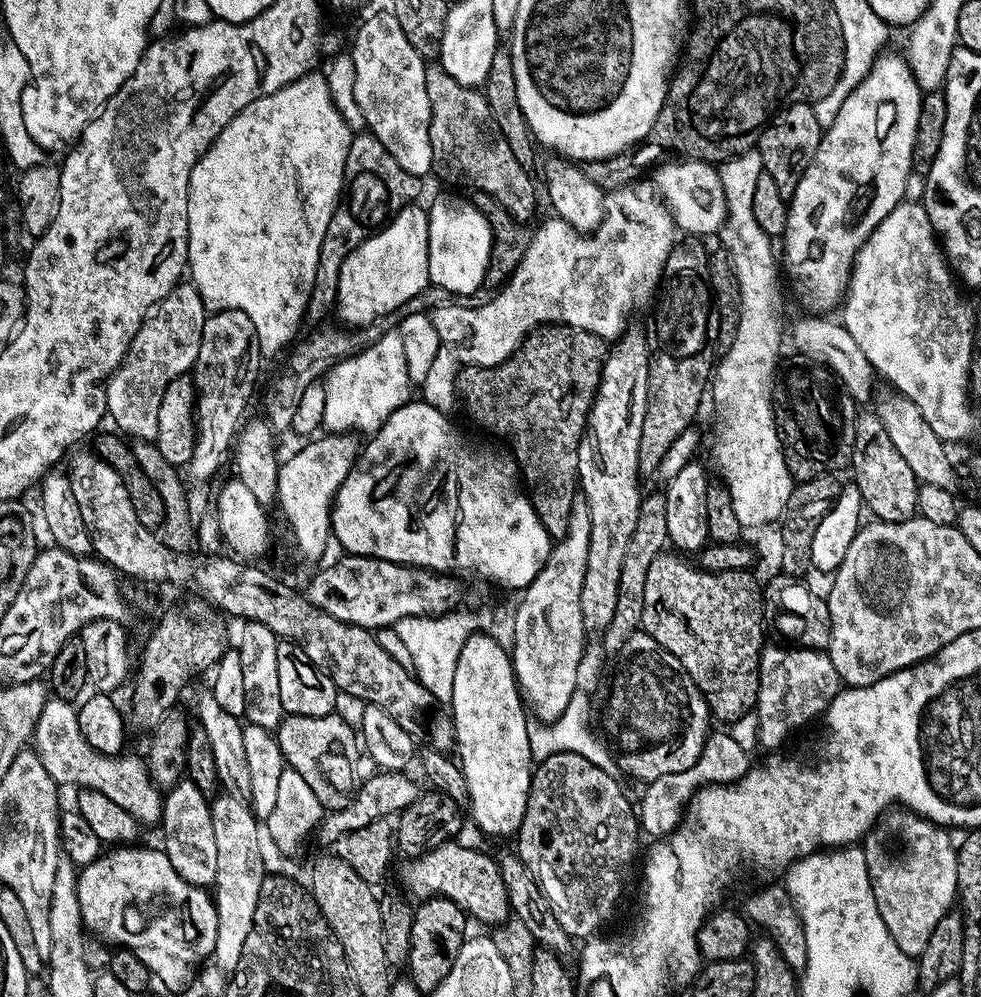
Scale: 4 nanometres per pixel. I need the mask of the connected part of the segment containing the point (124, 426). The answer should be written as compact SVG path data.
M191 282L177 284L170 290L170 294L166 294L166 298L145 316L138 334L134 334L130 342L124 361L120 363L116 373L108 379L108 416L117 424L115 427L125 437L132 440L155 441L158 434L158 406L162 406L162 394L166 394L166 386L170 386L174 378L193 371L198 358L198 346L202 342L202 326L205 319L204 303L195 284Z

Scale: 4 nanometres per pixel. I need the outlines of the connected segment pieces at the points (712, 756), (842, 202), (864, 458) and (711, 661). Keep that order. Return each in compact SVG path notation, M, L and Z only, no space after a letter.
M713 731L704 744L702 754L690 770L678 774L666 774L666 778L647 781L644 797L638 800L638 824L644 828L652 838L664 838L676 831L682 823L682 817L692 802L693 796L701 788L707 788L713 784L730 784L746 775L750 767L750 753L742 750L734 738L725 734Z
M884 54L877 59L876 63L866 74L864 80L854 89L854 91L846 97L842 102L842 110L838 110L838 114L834 118L834 122L829 128L823 129L820 137L820 145L814 154L814 158L806 166L806 170L802 174L802 178L798 182L798 186L794 190L794 194L787 201L788 217L786 218L786 230L782 237L784 243L784 256L782 252L782 268L788 271L790 279L796 283L796 288L800 291L800 300L808 307L807 311L812 314L828 314L832 307L839 305L844 299L844 294L848 290L848 278L852 274L852 267L856 261L856 256L862 250L862 246L866 242L866 238L870 238L870 234L874 234L874 230L878 226L878 222L882 222L882 218L886 218L886 214L890 214L890 210L894 210L894 206L898 206L904 200L904 191L906 190L906 178L912 170L912 151L914 150L914 138L918 130L918 114L920 113L921 91L918 82L912 77L912 71L908 69L908 62L903 55L888 56Z
M861 411L856 417L856 447L852 450L851 471L856 471L855 488L860 491L863 507L873 512L877 521L893 524L911 520L918 512L920 489L914 470L906 466L902 454L894 450L886 426L876 417L875 411Z
M661 554L654 558L654 562L650 562L650 574L646 574L646 594L644 595L644 609L642 610L642 618L640 623L643 631L650 634L650 638L654 638L654 642L658 642L658 646L662 646L670 654L674 654L674 658L680 660L681 666L686 670L686 674L690 674L690 678L698 686L698 690L704 696L704 700L708 704L709 713L713 717L716 716L725 722L733 722L742 718L743 715L751 713L756 707L756 695L758 694L758 670L760 669L760 652L766 647L766 639L764 640L764 604L760 601L760 588L756 585L756 580L751 576L752 572L735 571L710 573L703 572L696 566L687 568L681 557L668 556L669 554Z

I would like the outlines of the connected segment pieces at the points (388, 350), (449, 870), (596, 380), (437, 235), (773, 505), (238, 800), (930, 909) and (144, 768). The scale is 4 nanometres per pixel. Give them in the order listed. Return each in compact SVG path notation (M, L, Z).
M392 331L367 348L362 348L356 356L346 357L333 365L322 380L326 394L323 431L328 434L371 434L387 422L390 414L409 403L410 385L406 374L406 353L402 351L399 331Z
M445 842L429 847L417 860L412 860L404 868L404 884L417 901L429 896L444 896L454 902L473 921L499 926L509 919L510 905L508 891L502 882L500 866L491 855L467 848L464 844Z
M549 324L537 328L535 332L531 332L509 360L503 360L502 363L493 368L479 368L478 366L461 367L458 378L456 379L456 394L462 408L464 404L465 410L482 427L489 428L496 436L505 436L512 443L510 445L510 451L516 457L516 464L520 467L523 483L530 489L534 510L538 514L542 526L546 526L546 530L553 541L560 540L566 534L572 507L578 499L578 446L580 445L581 438L584 437L584 430L588 423L588 411L592 409L592 399L595 398L596 388L600 385L600 372L604 368L605 355L605 341L601 340L593 332L582 332L562 324Z
M452 190L441 191L437 197L431 199L426 210L428 214L428 279L433 285L441 287L444 290L448 290L452 292L453 295L473 294L473 292L479 288L485 287L484 279L486 278L486 270L488 269L490 254L492 253L492 231L490 230L490 222L486 221L486 216L482 214L476 206L474 206L469 197L462 197L448 191Z
M749 149L747 152L741 153L741 156L732 160L727 160L719 167L720 181L723 184L723 192L727 198L727 214L728 219L725 220L724 225L720 227L718 233L719 243L730 254L732 259L732 265L734 270L738 274L738 286L740 287L740 321L738 322L738 334L734 334L734 346L730 346L728 352L723 353L719 357L718 363L714 368L714 375L710 380L710 392L717 396L718 399L724 400L724 405L721 406L720 412L724 415L724 429L720 432L720 441L716 444L716 464L720 467L722 475L722 482L730 490L730 502L734 502L734 514L738 514L738 522L741 529L748 530L748 528L760 528L763 524L775 525L777 521L783 517L784 507L786 502L790 498L794 487L794 481L792 475L788 473L788 467L784 461L784 450L782 447L782 441L780 439L780 433L776 427L776 413L772 410L772 389L774 387L774 377L778 372L778 363L776 359L780 356L780 320L776 317L776 268L778 272L778 256L772 253L772 244L774 244L773 237L766 234L766 230L762 230L762 226L758 226L757 219L754 218L753 212L753 200L755 183L758 182L758 178L761 176L764 169L764 163L761 160L761 154L757 149Z
M235 791L223 792L211 797L210 800L214 843L218 849L218 874L214 885L218 934L212 956L215 967L222 969L225 974L231 974L235 972L242 958L242 946L246 946L250 926L254 926L254 910L258 910L258 894L262 890L266 869L264 869L264 848L260 845L262 828L252 812L251 803Z
M890 810L890 818L882 818L882 820L883 822L877 823L876 827L868 833L866 848L878 848L878 844L882 842L882 832L890 830L890 822L892 822L892 826L908 830L908 834L914 834L914 838L916 838L914 846L922 848L922 860L918 860L918 864L924 864L924 866L916 866L916 870L912 872L910 878L874 878L872 880L874 898L878 902L878 914L882 914L882 922L886 922L886 930L890 930L890 938L894 938L894 942L898 942L898 950L902 950L902 954L918 958L922 954L922 950L926 950L926 942L930 942L930 934L934 930L934 926L938 926L938 922L942 922L942 918L950 911L957 899L957 845L954 840L952 844L951 838L947 836L949 833L941 825L933 824L931 820L926 820L924 817L916 815L915 812L896 810L896 818L892 818L892 810Z
M49 698L45 702L36 724L34 751L40 755L42 766L46 766L46 774L50 774L57 785L76 784L77 789L93 788L106 794L110 802L118 802L118 806L122 806L122 810L126 810L141 825L161 823L164 796L161 788L152 780L147 763L141 757L140 760L136 756L120 760L119 755L108 756L94 750L94 746L90 746L82 734L80 714L73 701Z

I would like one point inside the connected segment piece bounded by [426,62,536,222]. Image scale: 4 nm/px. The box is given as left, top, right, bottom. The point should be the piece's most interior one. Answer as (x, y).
(468, 147)

